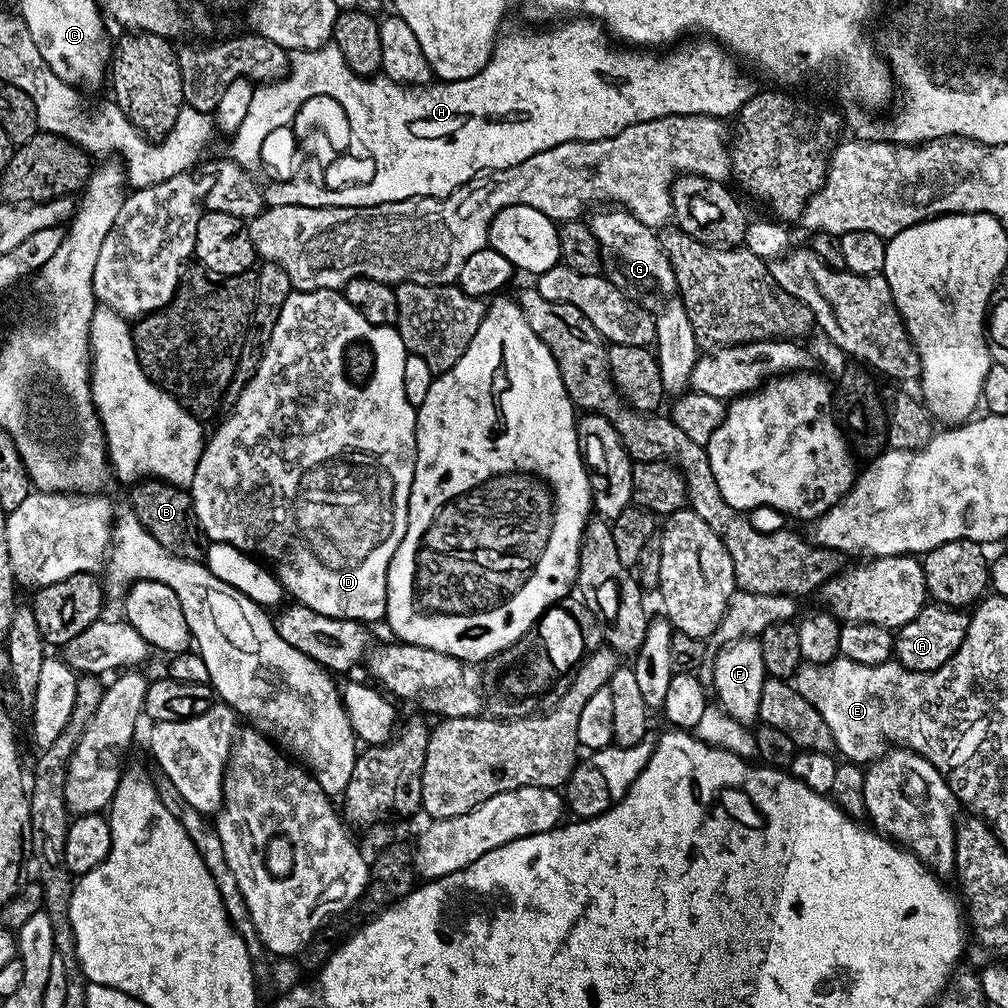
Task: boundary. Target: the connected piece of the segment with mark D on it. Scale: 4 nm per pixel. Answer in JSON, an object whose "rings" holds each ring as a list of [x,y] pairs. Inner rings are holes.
{"rings":[[[319,288],[313,292],[293,291],[286,298],[286,306],[282,308],[280,319],[274,326],[274,334],[270,342],[264,347],[264,354],[260,363],[251,373],[247,384],[244,385],[240,397],[231,407],[232,414],[220,425],[216,433],[207,437],[202,454],[198,458],[198,466],[194,470],[194,478],[190,485],[192,505],[196,511],[196,517],[205,537],[213,544],[229,544],[238,550],[255,554],[263,558],[275,572],[285,593],[295,603],[304,604],[310,610],[318,614],[328,615],[330,618],[358,620],[385,619],[386,598],[388,597],[388,571],[390,562],[394,558],[394,550],[398,550],[398,542],[402,542],[402,534],[406,534],[408,525],[408,507],[410,506],[410,486],[414,482],[414,470],[416,469],[416,413],[417,409],[404,401],[404,391],[401,388],[401,369],[406,365],[410,353],[404,348],[400,333],[392,326],[374,326],[371,324],[362,334],[368,336],[372,342],[372,352],[360,344],[360,348],[354,352],[352,358],[352,326],[366,326],[366,318],[350,306],[350,302],[344,300],[339,291],[331,288]],[[352,366],[354,376],[374,376],[368,388],[354,390],[352,396]],[[332,480],[340,480],[340,484],[348,484],[352,480],[352,494],[350,498],[350,510],[346,512],[346,494],[340,494],[340,504],[334,504],[336,508],[328,506],[324,500],[314,496],[312,492],[303,490],[304,484],[332,484]]]}

